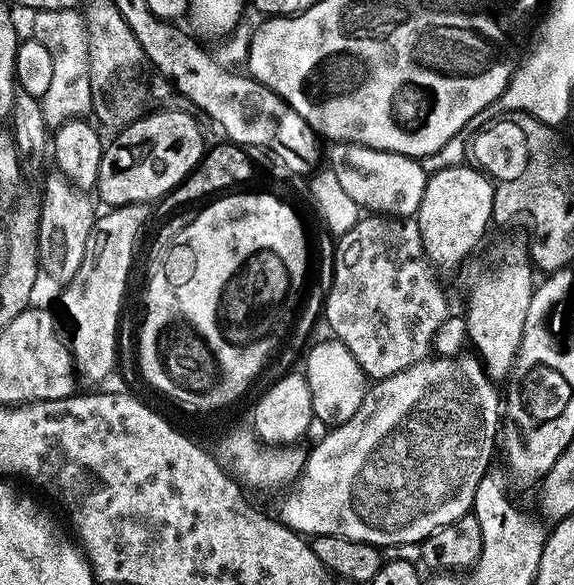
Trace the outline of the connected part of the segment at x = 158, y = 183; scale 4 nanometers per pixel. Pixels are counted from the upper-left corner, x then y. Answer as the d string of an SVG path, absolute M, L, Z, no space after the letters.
M166 109L163 113L147 112L111 141L114 142L111 145L109 142L102 154L96 190L97 200L102 200L110 209L149 206L163 200L190 177L208 148L201 127L188 114L177 113L174 109Z

